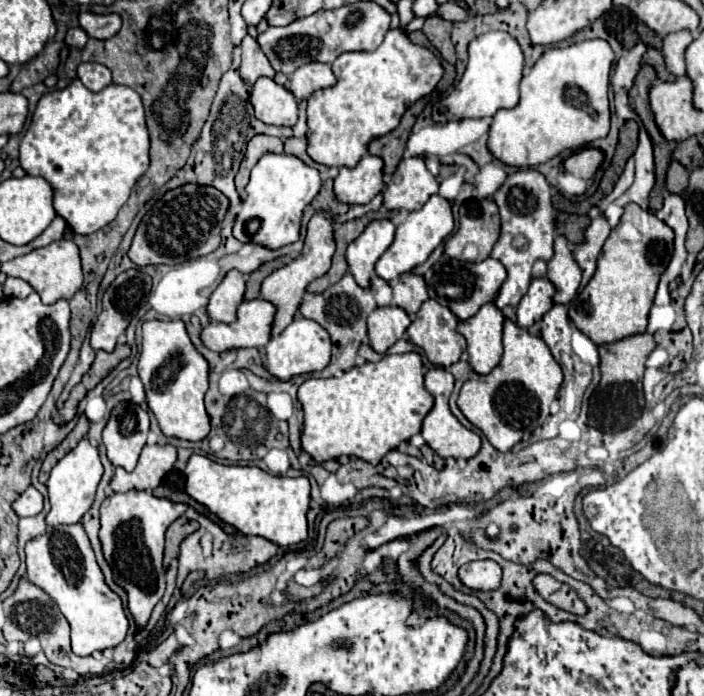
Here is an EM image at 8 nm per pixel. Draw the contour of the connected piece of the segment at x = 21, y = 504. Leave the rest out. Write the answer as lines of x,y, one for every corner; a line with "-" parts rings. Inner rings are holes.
30,486
14,504
12,504
14,512
18,516
36,516
42,512
42,494

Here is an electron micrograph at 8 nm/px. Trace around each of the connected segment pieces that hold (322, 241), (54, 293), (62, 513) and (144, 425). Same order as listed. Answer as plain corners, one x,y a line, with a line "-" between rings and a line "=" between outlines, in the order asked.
316,212
310,222
308,222
308,230
306,230
306,244
302,254
292,260
288,266
282,266
278,270
274,270
264,282
262,282
262,298
276,304
278,312
276,312
276,320
274,320
274,328
272,328
272,336
278,336
280,332
286,330
286,326
294,320
296,310
302,304
302,296
306,294
306,286
324,276
330,270
332,264
332,254
336,250
336,242
334,242
334,224
330,220
330,216
326,212
=
62,238
58,242
52,242
52,244
44,246
44,248
36,248
26,256
4,262
2,272
6,276
26,280
38,292
38,296
42,298
44,304
54,304
58,300
70,300
82,288
80,252
78,252
76,244
68,238
=
82,438
78,446
72,452
68,452
50,472
50,478
46,482
48,498
50,498
50,512
46,516
46,524
60,526
60,524
80,522
84,512
94,502
94,494
100,478
102,478
102,464
100,464
98,448
92,446
88,438
=
120,402
102,432
102,440
112,466
132,472
150,430
148,412
138,404

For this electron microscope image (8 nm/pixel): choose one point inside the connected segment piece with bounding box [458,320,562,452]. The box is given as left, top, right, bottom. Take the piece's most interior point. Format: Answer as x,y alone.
514,399

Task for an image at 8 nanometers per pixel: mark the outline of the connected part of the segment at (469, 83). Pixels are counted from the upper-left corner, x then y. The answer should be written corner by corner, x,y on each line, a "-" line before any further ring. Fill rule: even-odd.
486,32
484,36
470,42
468,56
470,58
466,64
466,72
462,74
454,92
434,106
434,122
444,124
464,118
490,118
500,108
510,110
518,104
518,84
522,78
524,56
520,52
518,42
512,40
512,36
508,36
506,32

